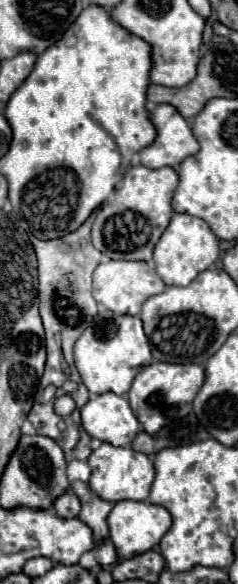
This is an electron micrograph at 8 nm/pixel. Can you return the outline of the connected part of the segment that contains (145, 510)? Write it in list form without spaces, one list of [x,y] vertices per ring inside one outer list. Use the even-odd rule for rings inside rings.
[[[121,500],[113,506],[107,524],[109,524],[109,534],[111,540],[117,548],[119,558],[133,558],[135,554],[143,554],[151,548],[155,548],[163,534],[171,528],[171,514],[167,508],[151,502],[135,502],[135,500]]]

